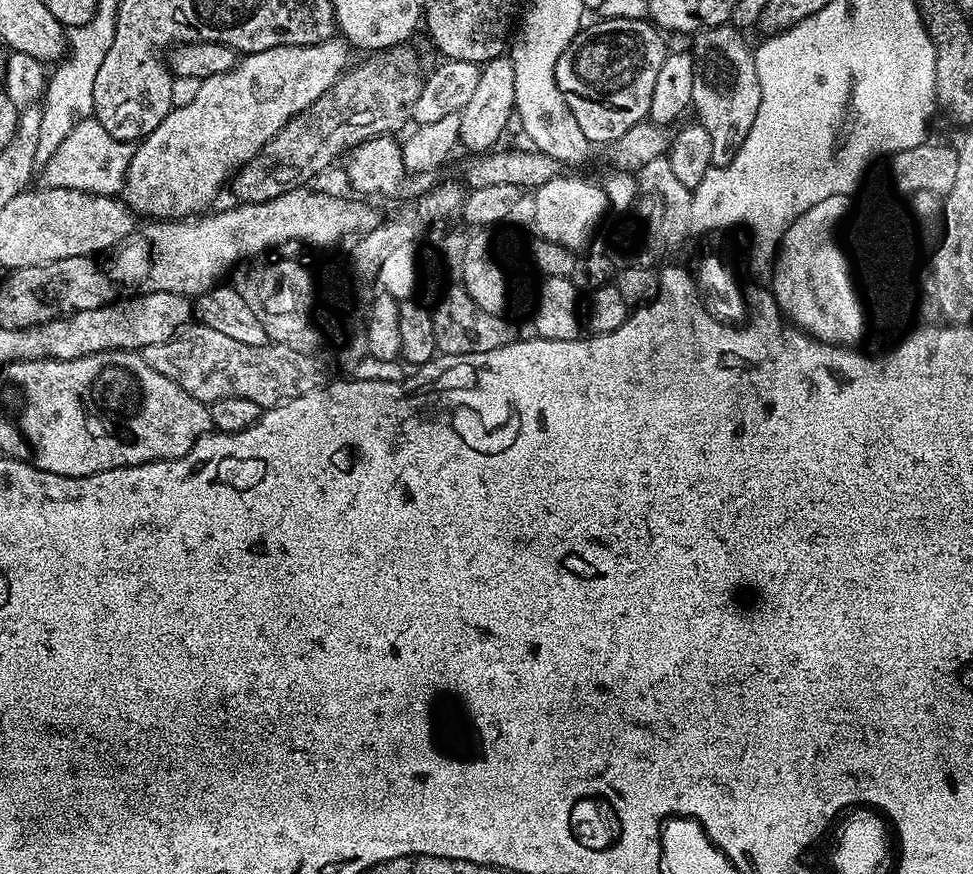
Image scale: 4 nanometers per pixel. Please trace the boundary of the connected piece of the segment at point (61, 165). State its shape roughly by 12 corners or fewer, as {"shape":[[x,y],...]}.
{"shape":[[80,120],[42,166],[45,188],[115,197],[133,145]]}

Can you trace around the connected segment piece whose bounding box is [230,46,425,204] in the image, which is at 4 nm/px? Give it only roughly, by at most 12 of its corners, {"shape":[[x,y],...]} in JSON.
{"shape":[[411,48],[351,67],[230,181],[257,204],[407,129],[425,83]]}

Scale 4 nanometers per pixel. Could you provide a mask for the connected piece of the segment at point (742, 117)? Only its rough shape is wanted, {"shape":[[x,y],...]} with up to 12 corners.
{"shape":[[731,23],[691,37],[692,108],[729,164],[760,105],[753,45]]}

